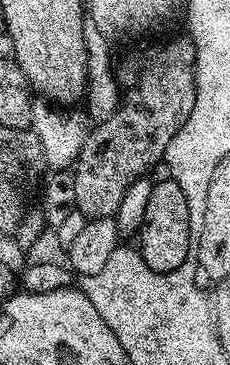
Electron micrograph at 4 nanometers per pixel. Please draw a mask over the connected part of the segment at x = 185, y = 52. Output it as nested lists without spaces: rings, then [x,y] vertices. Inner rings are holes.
[[[190,38],[167,39],[164,43],[155,43],[144,51],[135,51],[117,63],[117,80],[121,92],[119,107],[107,119],[96,122],[95,128],[86,132],[80,153],[73,164],[70,194],[74,200],[74,210],[83,214],[84,220],[110,219],[125,197],[125,189],[133,181],[144,178],[155,166],[164,162],[169,141],[189,121],[195,104],[195,46]]]

